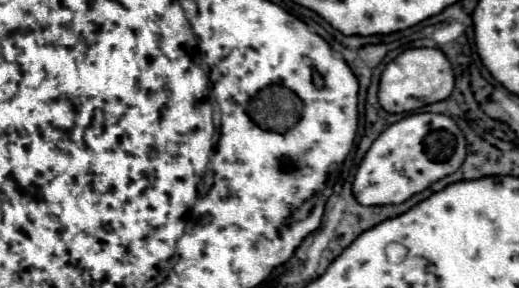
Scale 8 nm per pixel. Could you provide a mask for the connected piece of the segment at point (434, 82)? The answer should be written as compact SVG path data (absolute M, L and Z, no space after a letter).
M407 49L385 67L379 81L379 103L389 113L407 113L447 99L453 85L451 63L439 49Z

